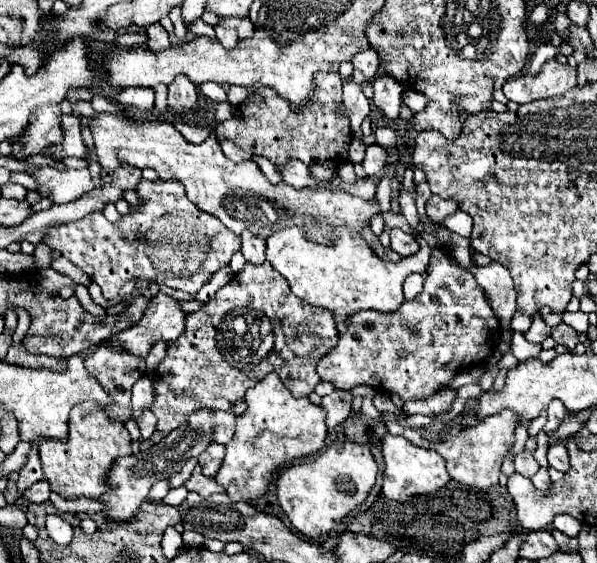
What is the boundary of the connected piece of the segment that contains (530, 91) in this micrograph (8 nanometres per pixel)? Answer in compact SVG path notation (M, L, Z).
M551 59L551 63L543 65L543 71L537 77L525 75L523 79L519 79L519 97L511 101L521 105L537 99L557 97L563 95L567 89L571 89L575 81L577 81L575 69L559 63L557 59Z

